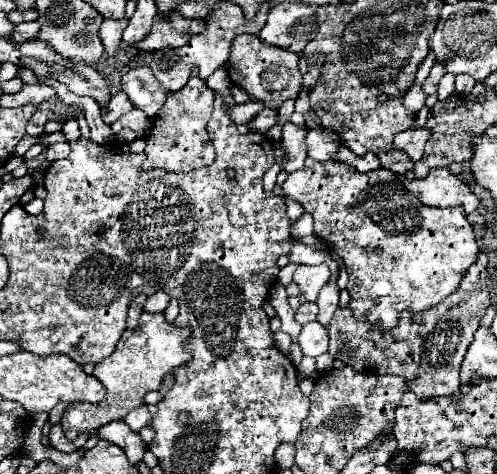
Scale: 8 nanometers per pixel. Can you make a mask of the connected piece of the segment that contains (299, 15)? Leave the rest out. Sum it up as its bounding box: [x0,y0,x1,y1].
[258,2,316,54]

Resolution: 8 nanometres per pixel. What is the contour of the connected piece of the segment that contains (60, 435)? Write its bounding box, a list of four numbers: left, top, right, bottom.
[48,424,88,452]

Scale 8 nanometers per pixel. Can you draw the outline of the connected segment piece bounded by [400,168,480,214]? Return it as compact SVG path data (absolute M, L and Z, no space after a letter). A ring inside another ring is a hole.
M432 168L432 172L428 172L428 176L422 180L408 180L406 176L400 176L400 180L426 206L462 206L464 212L470 214L480 202L478 196L474 196L470 188L462 180L458 180L448 168Z

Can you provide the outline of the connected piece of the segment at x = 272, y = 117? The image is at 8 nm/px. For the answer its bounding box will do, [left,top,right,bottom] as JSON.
[248,108,278,134]

